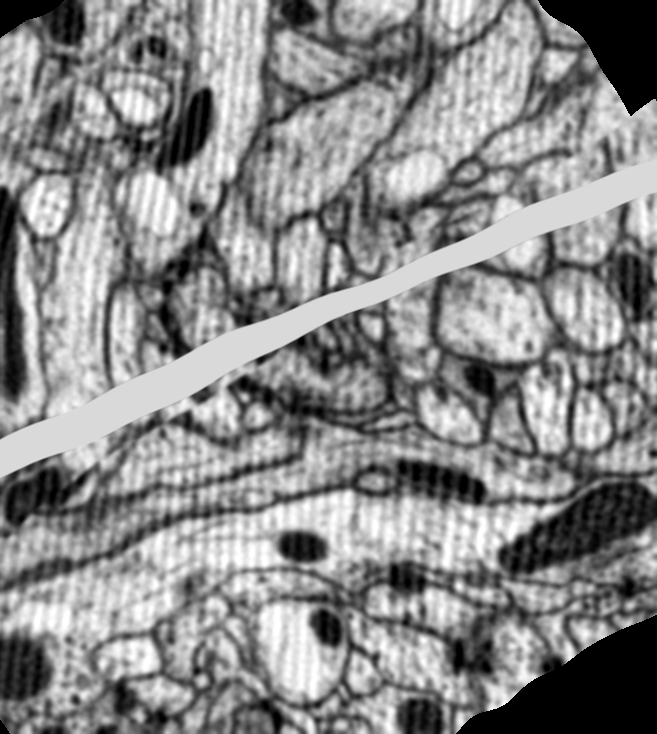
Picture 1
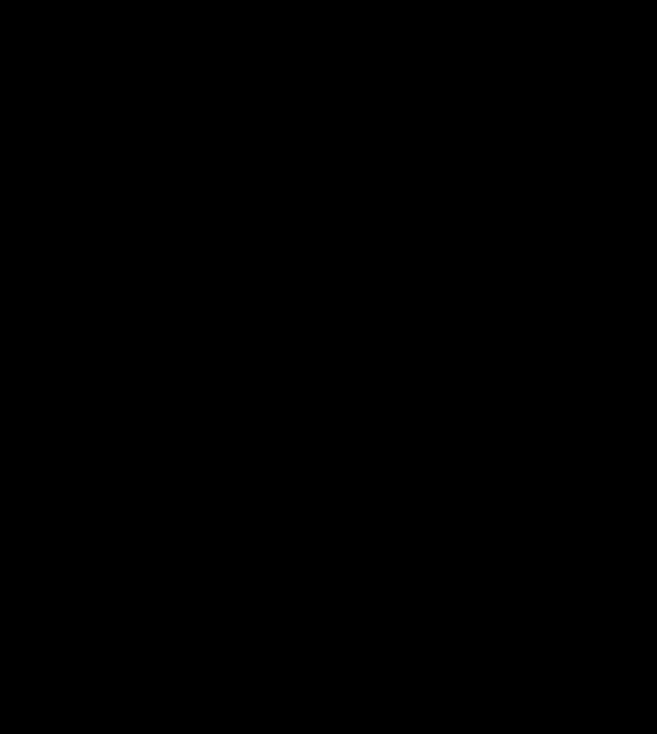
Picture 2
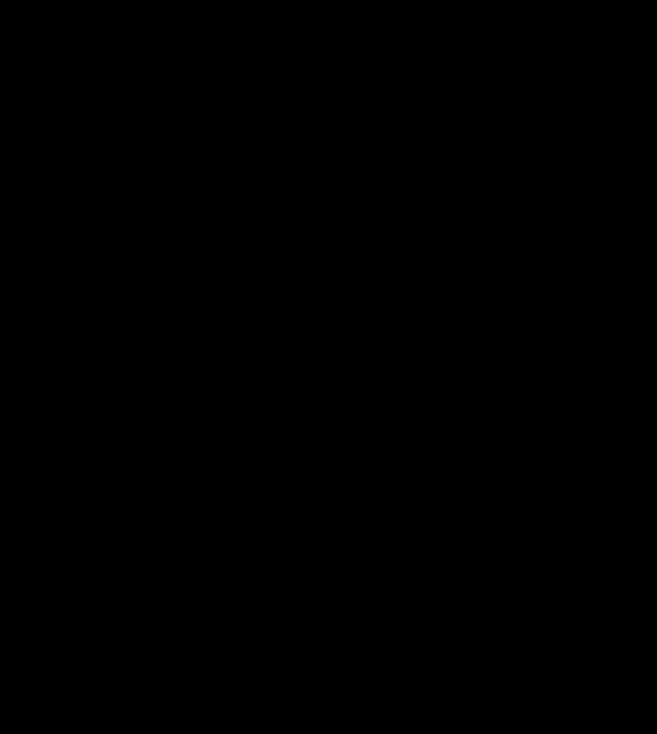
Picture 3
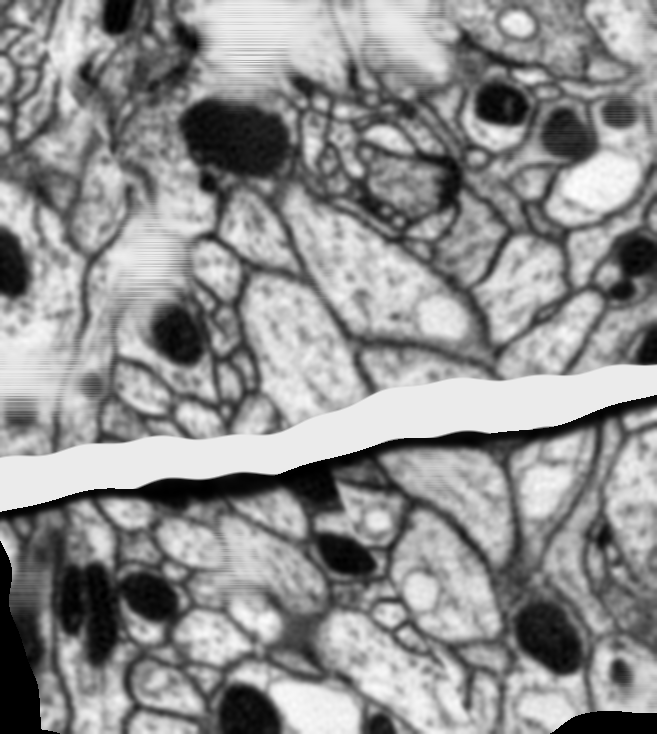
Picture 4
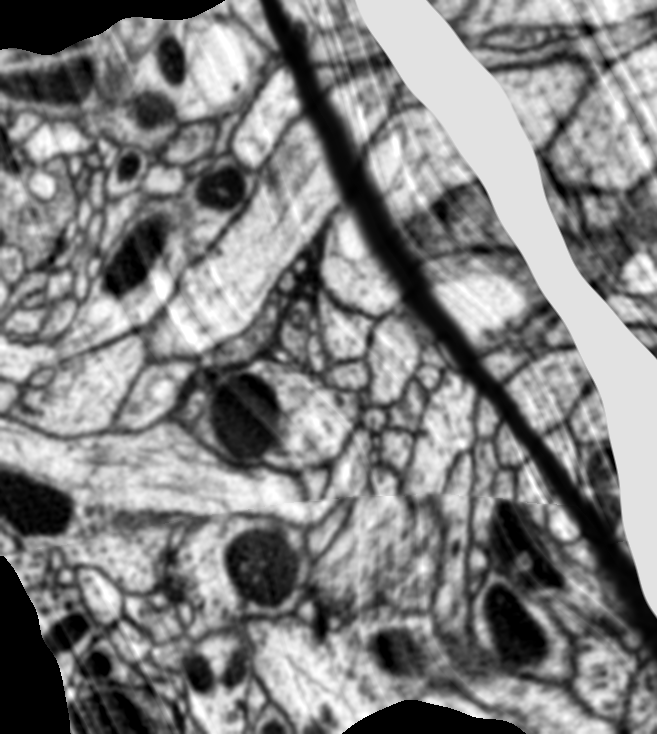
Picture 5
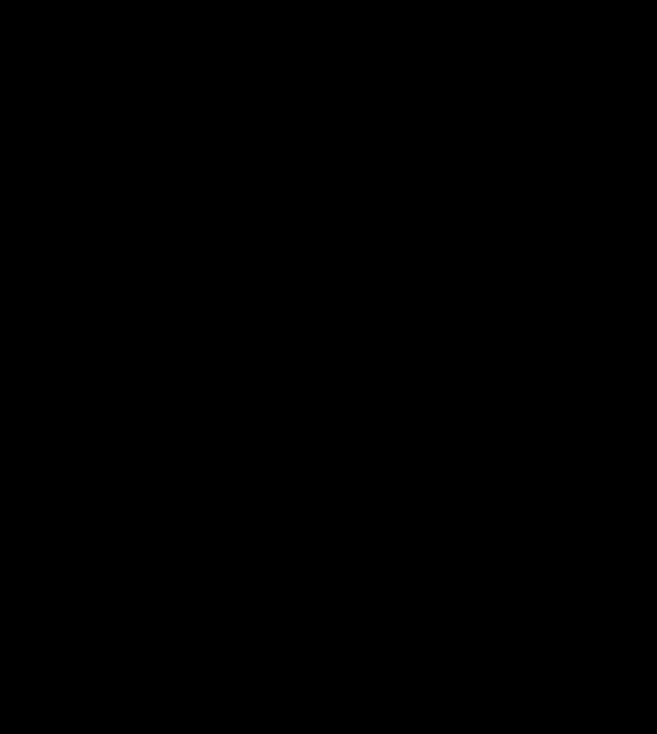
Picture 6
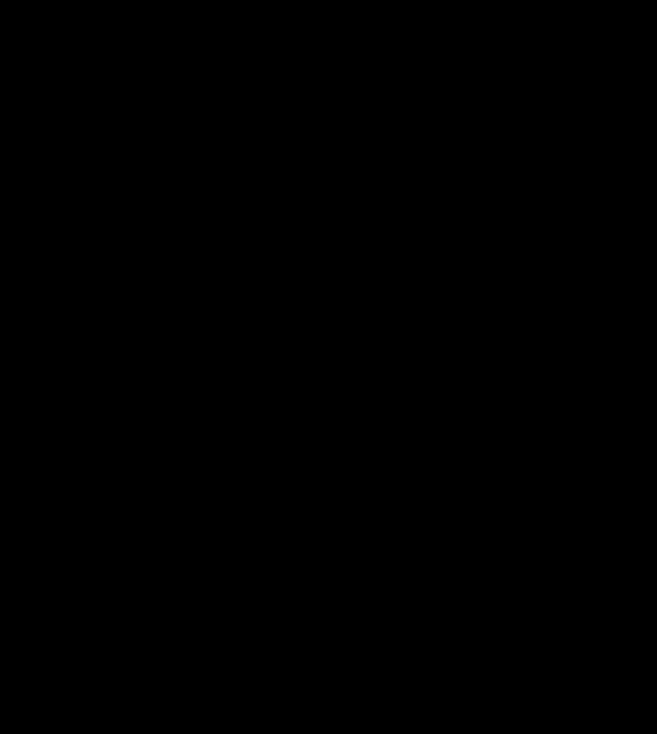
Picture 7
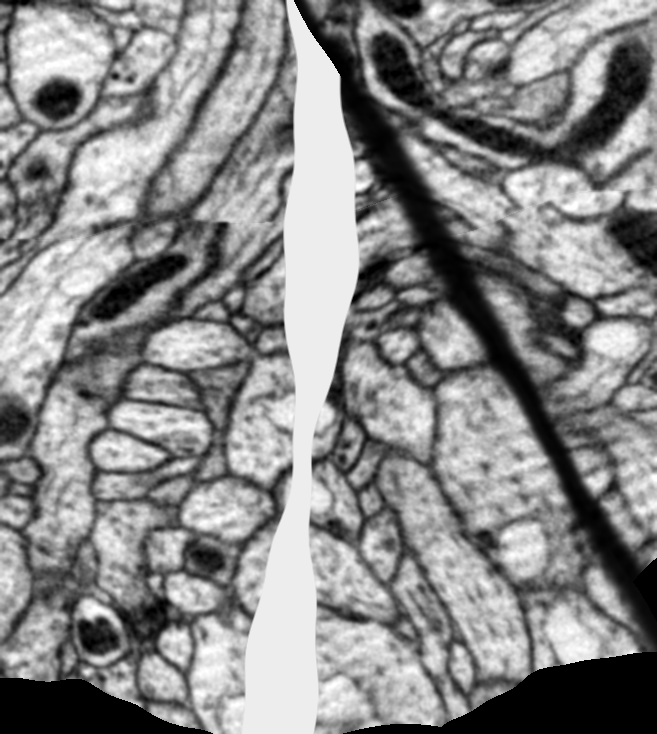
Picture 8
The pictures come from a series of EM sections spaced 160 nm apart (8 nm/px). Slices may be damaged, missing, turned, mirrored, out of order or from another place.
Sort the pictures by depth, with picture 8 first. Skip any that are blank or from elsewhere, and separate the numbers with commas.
8, 1, 5, 4

